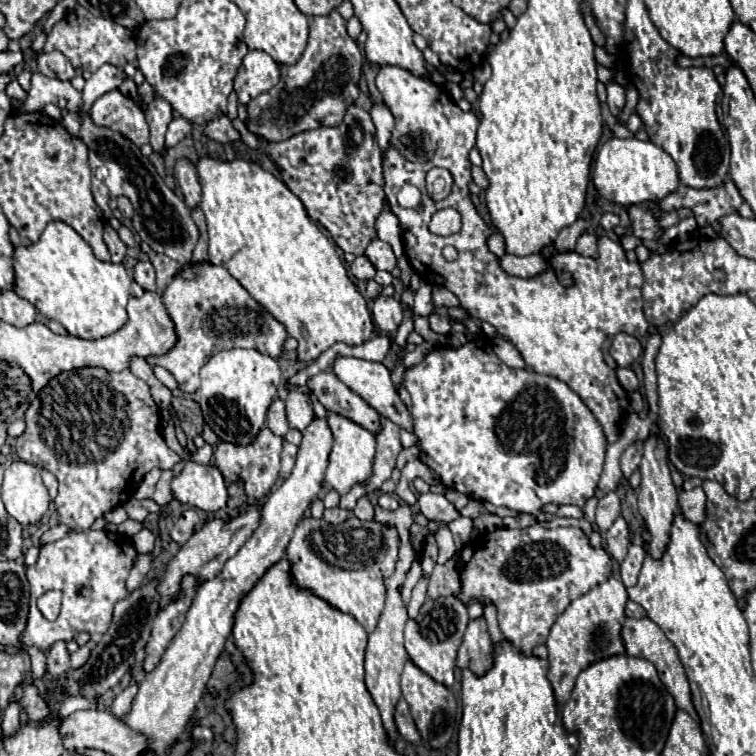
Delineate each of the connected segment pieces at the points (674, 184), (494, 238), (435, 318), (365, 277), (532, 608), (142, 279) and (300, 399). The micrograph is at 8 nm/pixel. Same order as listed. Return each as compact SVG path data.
M608 139L596 157L594 163L594 185L598 193L618 205L640 205L646 201L662 201L666 195L678 191L680 177L674 159L652 141L640 139Z
M494 232L489 237L487 245L498 258L502 258L506 254L505 241L499 232Z
M430 313L430 317L428 317L428 323L430 323L430 329L432 329L434 333L440 333L440 335L444 335L444 333L448 333L448 331L450 331L450 319L448 319L446 315Z
M364 255L356 257L356 261L350 265L350 271L352 271L352 275L354 275L356 279L362 279L362 281L370 281L370 279L374 279L374 275L376 275L374 265L372 265Z
M532 525L526 529L496 529L492 533L480 535L470 545L460 551L460 581L462 589L456 597L464 603L476 597L482 603L492 601L498 609L498 623L502 635L512 641L524 653L532 653L538 643L544 643L556 619L564 613L572 599L588 593L592 585L600 585L612 575L612 557L604 547L592 547L588 537L578 527L556 527L544 529L542 525Z
M138 261L134 267L134 281L144 289L144 291L154 291L156 289L156 275L154 267L150 261Z
M292 389L288 393L288 399L286 399L286 415L288 415L290 427L294 427L298 431L304 431L314 419L312 399L304 391Z

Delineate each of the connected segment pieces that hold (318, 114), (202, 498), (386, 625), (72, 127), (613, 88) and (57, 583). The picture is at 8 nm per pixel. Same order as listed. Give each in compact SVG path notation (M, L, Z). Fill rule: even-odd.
M338 9L328 15L310 17L310 39L302 59L296 65L280 67L280 83L268 93L250 101L248 129L254 135L262 135L268 141L284 141L290 135L316 129L320 125L338 125L344 117L344 109L356 101L360 89L362 53L354 39L346 33L346 21Z
M170 416L162 429L164 440L170 449L180 455L186 462L182 473L172 479L174 499L184 505L198 507L202 511L220 511L226 507L228 493L224 485L224 477L216 465L200 465L194 463L189 453L176 438L174 421Z
M400 503L398 509L394 511L388 511L388 509L382 509L380 505L374 505L374 521L376 523L382 523L386 527L396 527L398 531L398 537L400 537L400 547L398 547L398 561L396 561L396 569L390 577L384 579L384 585L386 585L386 607L380 615L380 621L376 625L376 629L368 635L368 647L366 647L366 661L364 661L364 667L366 667L366 687L374 699L374 703L378 705L380 709L380 715L382 715L382 723L388 731L388 737L390 741L396 739L396 725L394 725L394 707L400 699L400 673L402 673L402 667L404 663L408 661L408 653L404 649L404 625L408 621L408 611L406 611L406 605L402 601L402 593L400 593L400 587L404 585L406 581L406 575L412 567L412 563L416 561L418 557L418 551L414 547L414 541L412 541L412 535L410 535L410 527L414 523L414 515L412 515L412 509L406 505L406 503Z
M76 111L76 113L66 113L64 119L62 119L62 125L64 125L72 135L78 135L78 133L80 133L80 127L82 127L82 121L80 121L78 111Z
M606 85L606 89L608 89L606 103L610 107L610 113L618 115L622 111L622 107L624 107L624 89L620 85Z
M84 531L66 535L60 541L46 543L40 547L40 559L36 565L28 567L30 583L30 615L24 635L24 645L36 645L42 651L48 651L56 641L70 641L78 631L86 629L92 633L104 633L112 619L112 605L126 597L128 591L124 581L132 563L136 559L136 549L128 535L116 535L110 531ZM50 589L62 591L62 609L58 619L48 621L36 601Z

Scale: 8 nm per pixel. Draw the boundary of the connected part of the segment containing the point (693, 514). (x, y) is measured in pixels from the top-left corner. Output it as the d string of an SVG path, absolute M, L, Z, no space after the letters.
M694 487L690 491L682 491L678 497L678 507L686 519L700 525L706 519L706 493L704 493L704 489Z

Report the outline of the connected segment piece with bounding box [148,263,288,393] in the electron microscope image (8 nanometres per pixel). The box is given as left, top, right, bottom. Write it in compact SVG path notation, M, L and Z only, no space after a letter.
M212 263L184 267L166 287L162 301L176 325L178 341L172 353L150 357L148 363L166 367L184 393L194 393L200 387L200 369L214 353L232 347L256 349L272 359L280 359L284 353L284 341L288 339L286 327L256 303L224 267Z

